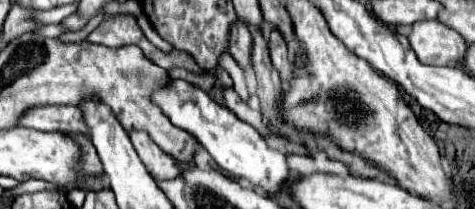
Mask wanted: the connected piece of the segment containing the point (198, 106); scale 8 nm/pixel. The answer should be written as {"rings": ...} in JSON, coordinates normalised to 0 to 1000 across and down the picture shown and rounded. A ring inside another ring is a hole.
{"rings":[[[358,378],[354,407],[320,435],[316,474],[371,608],[408,646],[408,665],[429,694],[459,799],[472,809],[484,847],[518,847],[526,876],[547,885],[564,923],[585,914],[589,885],[606,856],[602,742],[573,722],[531,598],[505,579],[480,512],[459,502],[429,426],[383,378]]]}

